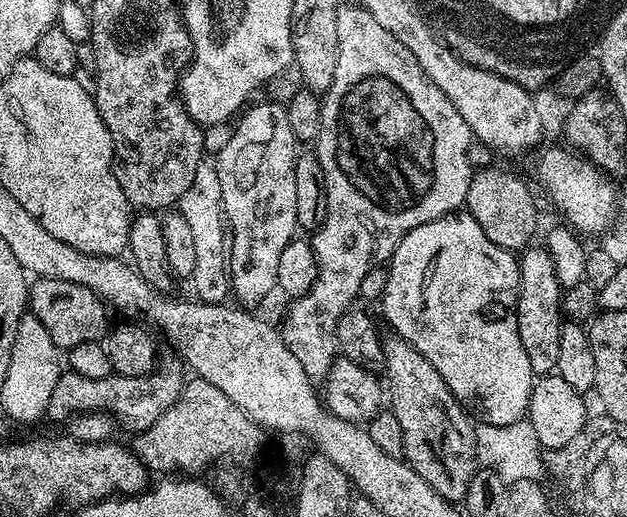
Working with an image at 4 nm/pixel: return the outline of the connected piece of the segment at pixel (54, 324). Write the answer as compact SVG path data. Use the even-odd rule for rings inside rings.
M34 278L29 289L27 307L35 317L39 317L39 321L43 321L47 333L51 333L51 341L55 341L58 349L104 340L111 327L111 322L105 316L107 307L102 299L91 293L91 289L71 281Z

